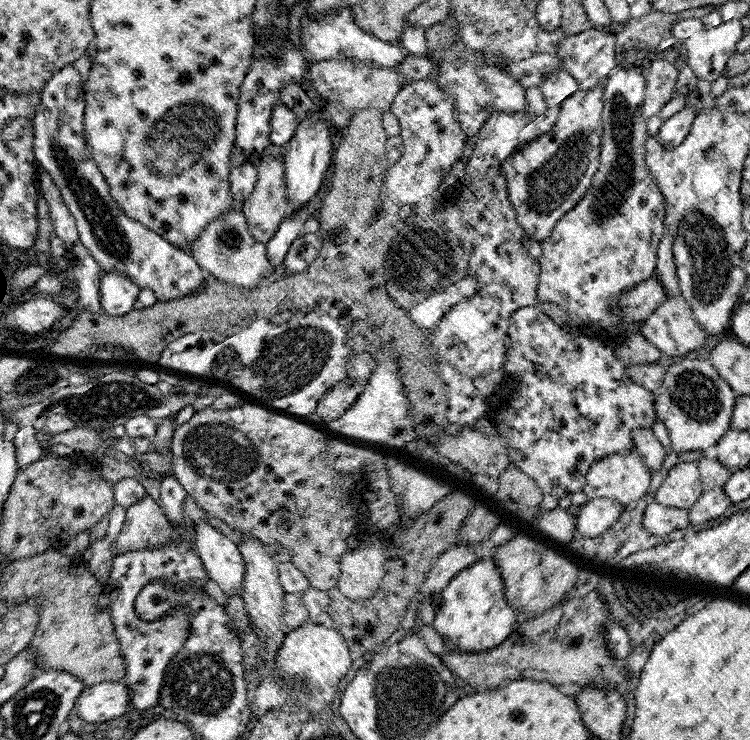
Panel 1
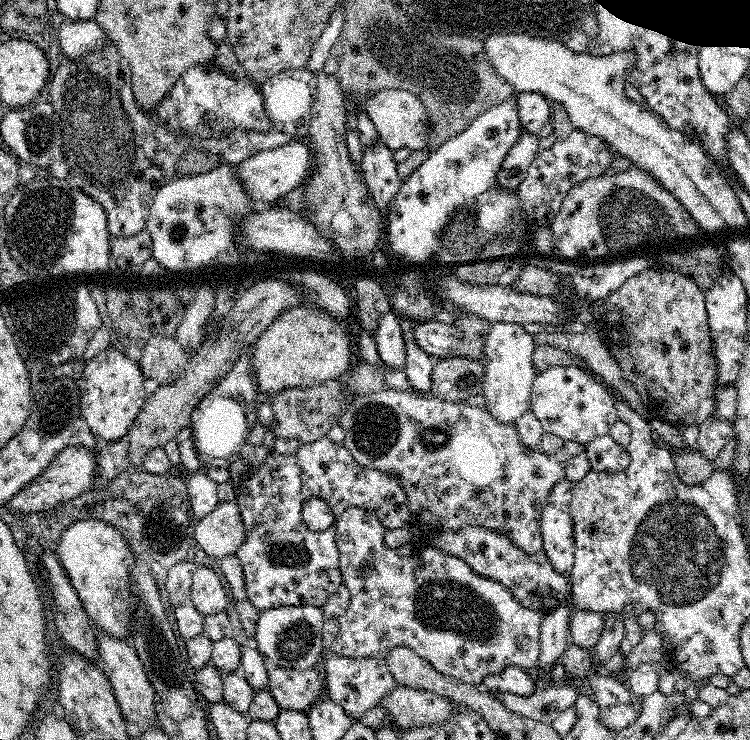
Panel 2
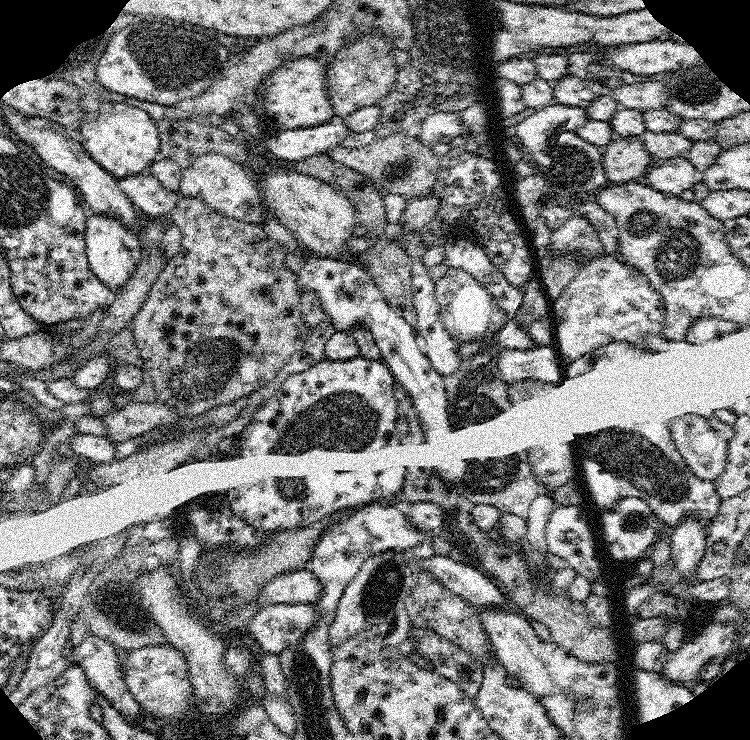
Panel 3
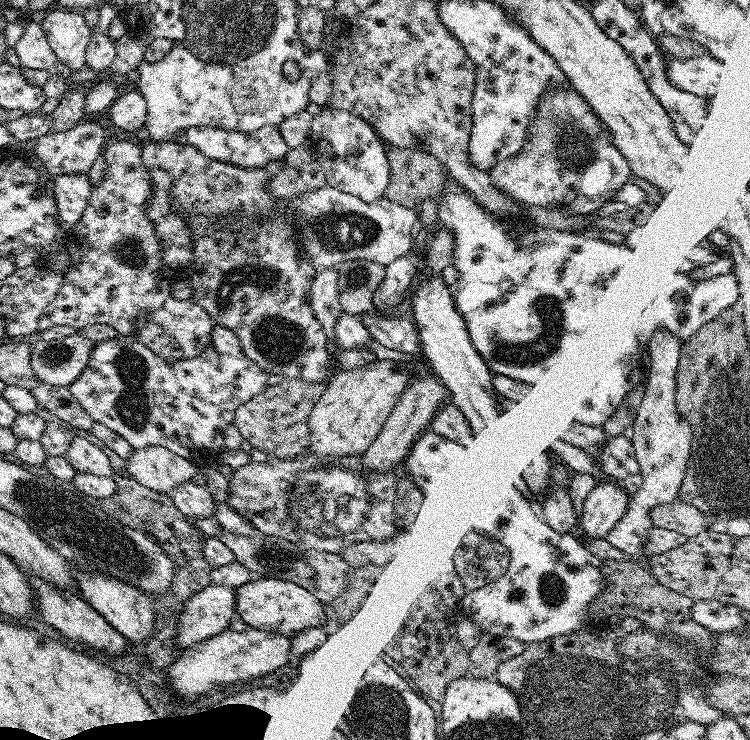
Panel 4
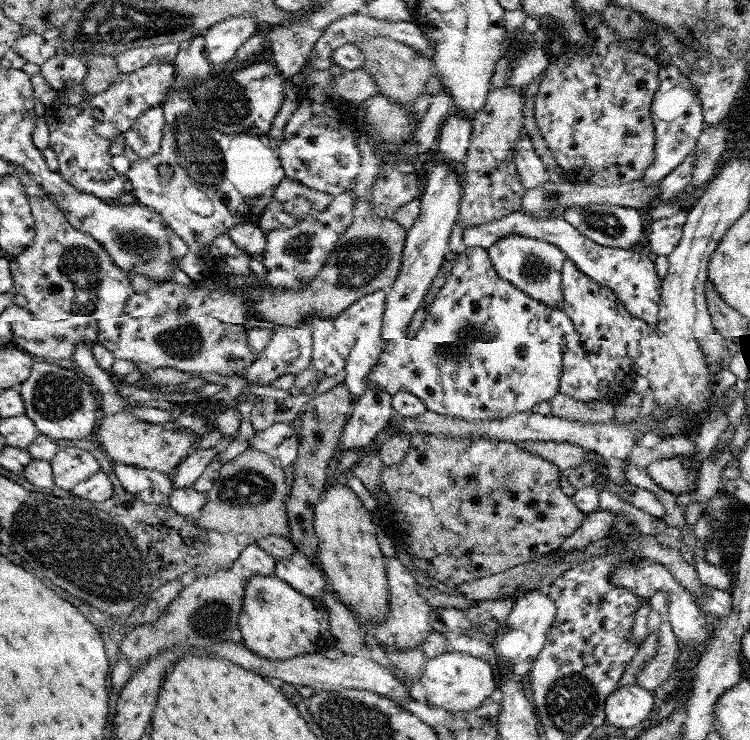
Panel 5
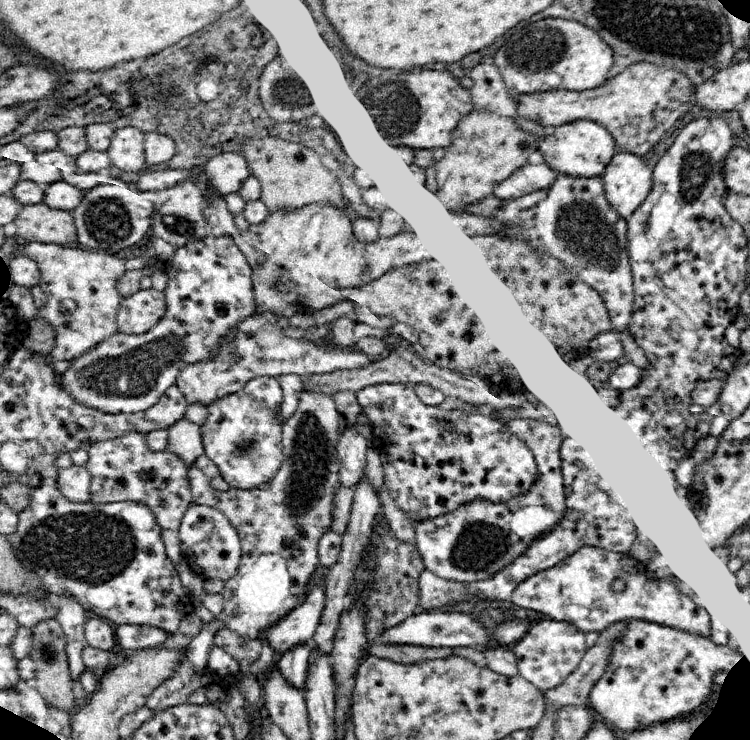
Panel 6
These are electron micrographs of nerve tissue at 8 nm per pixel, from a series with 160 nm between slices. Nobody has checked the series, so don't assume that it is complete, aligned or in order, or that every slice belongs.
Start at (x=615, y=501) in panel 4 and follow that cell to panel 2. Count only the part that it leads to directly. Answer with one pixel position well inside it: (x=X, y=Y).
(x=265, y=176)

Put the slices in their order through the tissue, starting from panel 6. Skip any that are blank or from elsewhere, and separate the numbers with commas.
6, 5, 3, 1, 2, 4

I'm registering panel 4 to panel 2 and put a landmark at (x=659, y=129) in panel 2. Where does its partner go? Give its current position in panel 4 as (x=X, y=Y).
(x=659, y=125)

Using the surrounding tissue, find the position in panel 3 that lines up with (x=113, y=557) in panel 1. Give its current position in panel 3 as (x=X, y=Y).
(x=22, y=353)

